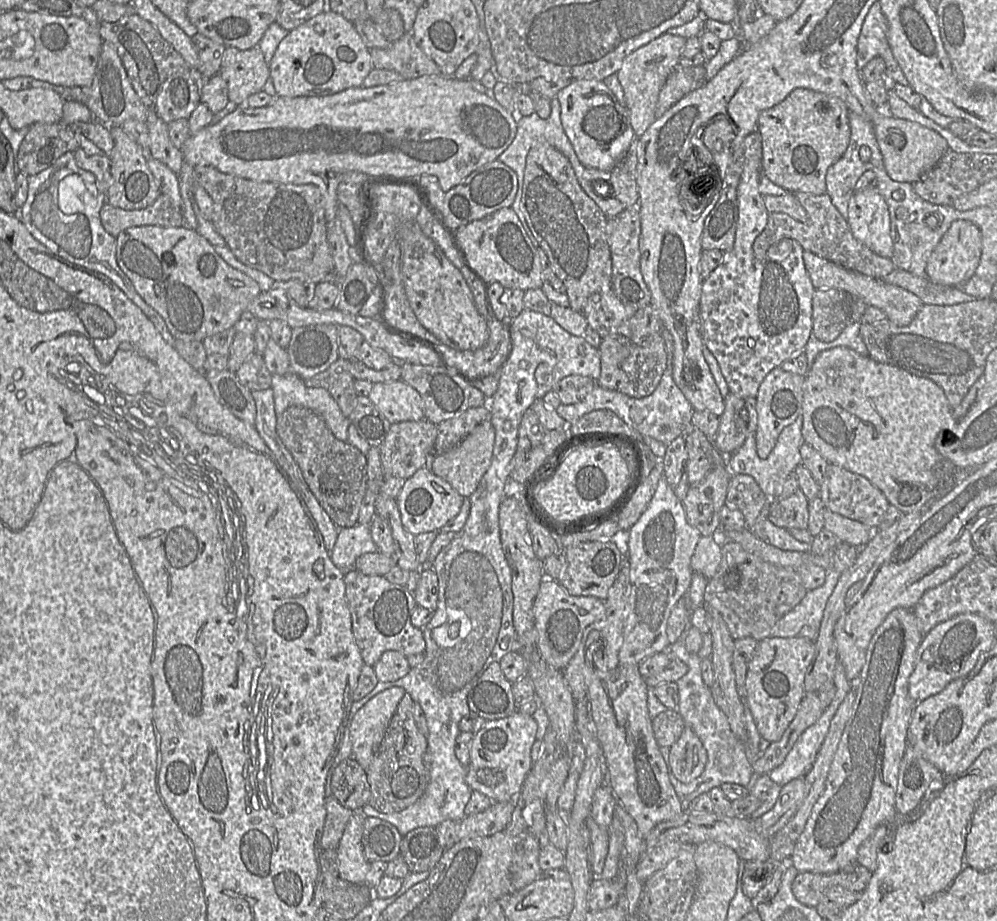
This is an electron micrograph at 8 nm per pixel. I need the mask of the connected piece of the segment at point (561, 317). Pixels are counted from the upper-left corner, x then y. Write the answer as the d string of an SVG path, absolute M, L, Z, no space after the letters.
M552 304L549 316L568 333L584 339L593 347L599 347L602 337L589 326L582 313Z

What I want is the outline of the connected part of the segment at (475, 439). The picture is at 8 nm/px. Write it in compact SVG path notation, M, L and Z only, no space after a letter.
M483 422L450 450L431 459L432 472L448 482L461 496L469 497L490 465L495 430L491 422Z

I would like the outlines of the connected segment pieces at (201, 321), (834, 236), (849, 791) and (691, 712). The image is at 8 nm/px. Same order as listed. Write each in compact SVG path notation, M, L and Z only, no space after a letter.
M136 226L122 231L115 240L119 267L141 298L163 318L175 339L202 342L208 336L234 327L251 301L262 292L256 281L225 262L214 246L194 229Z
M810 193L794 194L808 215L807 222L800 222L783 213L769 213L765 229L753 244L753 252L756 259L764 259L767 249L772 244L784 238L789 238L798 242L804 251L812 252L843 268L871 278L883 279L895 269L895 265L891 259L874 253L853 236L846 219L833 205L829 195L814 195Z
M907 608L892 610L871 638L865 664L852 682L856 691L852 713L833 757L825 788L788 861L799 872L850 871L857 864L862 843L898 814L895 796L899 767L917 704L910 696L908 682L922 638L916 615Z
M709 633L702 634L702 636L703 645L698 654L690 653L684 646L683 641L672 644L664 651L670 661L680 659L688 666L688 672L675 682L678 686L679 697L677 712L681 714L686 725L692 728L707 751L707 763L704 771L690 783L681 782L669 770L670 782L681 801L684 811L690 809L691 802L700 794L708 793L711 789L720 787L724 783L747 786L754 775L753 761L747 755L746 744L733 734L726 715L715 703L710 687L703 681L701 663L702 660L709 658L712 654L712 636Z

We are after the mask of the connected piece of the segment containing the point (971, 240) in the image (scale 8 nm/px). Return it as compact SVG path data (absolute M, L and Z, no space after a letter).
M967 220L953 221L931 252L926 266L926 278L934 284L959 287L976 272L981 259L981 234L979 228Z

